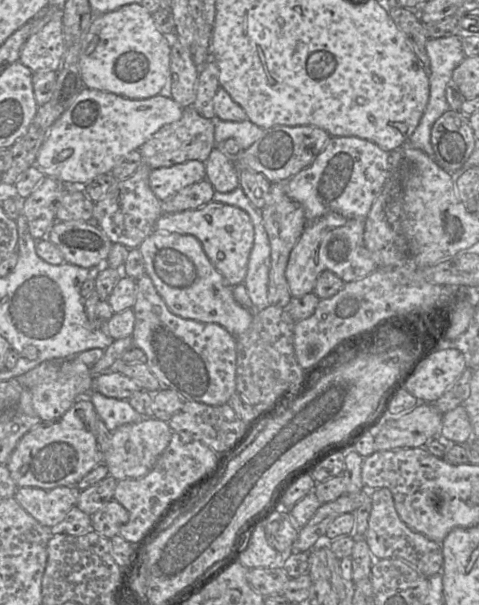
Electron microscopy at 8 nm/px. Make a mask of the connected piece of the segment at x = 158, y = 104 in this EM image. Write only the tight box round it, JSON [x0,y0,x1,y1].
[34,88,183,184]

